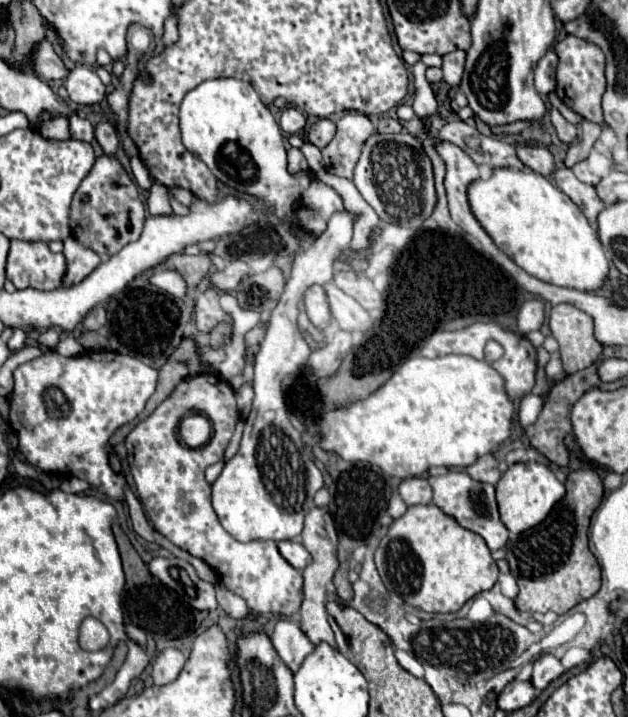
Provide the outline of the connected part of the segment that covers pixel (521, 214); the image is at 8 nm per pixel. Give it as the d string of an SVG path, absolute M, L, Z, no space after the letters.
M494 168L488 180L474 180L468 186L468 204L474 218L494 240L494 244L502 252L506 252L506 256L510 256L530 276L554 286L574 288L582 292L596 290L606 280L610 262L600 242L596 240L594 228L590 226L582 210L564 192L560 192L548 178L534 172L522 172L522 170L514 172L512 168Z

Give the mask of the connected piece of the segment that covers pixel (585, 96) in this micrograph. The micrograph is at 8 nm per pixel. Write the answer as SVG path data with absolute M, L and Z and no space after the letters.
M566 36L564 40L560 40L554 46L554 50L560 58L558 68L556 68L556 82L558 82L556 94L560 96L560 100L568 108L578 112L582 118L596 122L596 124L604 124L600 100L602 100L604 90L606 90L606 78L604 78L606 60L602 56L602 50L596 44L590 44L588 40L582 40L576 36Z

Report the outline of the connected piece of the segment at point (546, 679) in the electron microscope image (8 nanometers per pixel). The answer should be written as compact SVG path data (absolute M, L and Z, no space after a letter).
M542 654L534 662L534 674L532 674L532 684L538 690L544 690L550 682L554 682L558 676L562 676L566 668L554 654Z

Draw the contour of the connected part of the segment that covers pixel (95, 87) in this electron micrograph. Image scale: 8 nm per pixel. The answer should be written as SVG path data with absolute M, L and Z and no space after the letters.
M90 66L72 68L64 84L70 94L70 100L76 104L94 106L106 98L106 86L100 82L98 74Z

